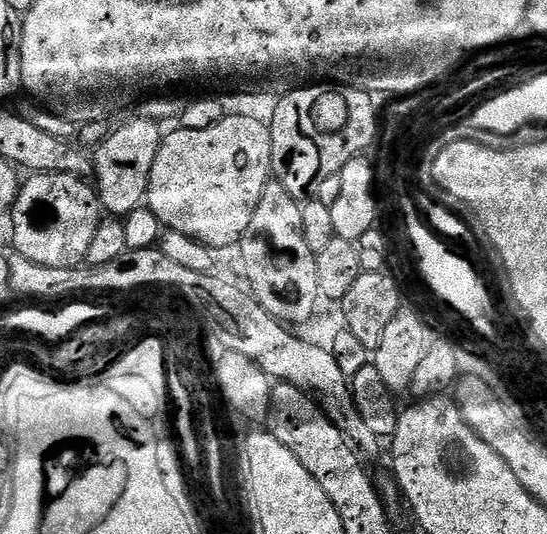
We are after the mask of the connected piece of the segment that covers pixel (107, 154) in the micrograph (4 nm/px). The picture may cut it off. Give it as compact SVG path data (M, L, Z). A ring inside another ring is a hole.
M138 118L110 131L93 152L93 182L102 209L112 217L125 218L140 207L149 191L151 167L161 147L162 127L149 119Z

